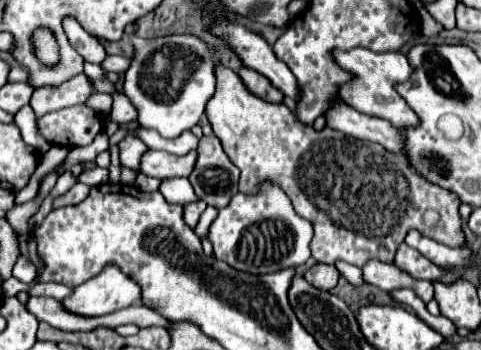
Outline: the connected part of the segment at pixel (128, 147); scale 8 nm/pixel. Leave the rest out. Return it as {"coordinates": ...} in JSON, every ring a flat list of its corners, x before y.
{"coordinates":[[128,135,128,141,126,141,126,139,124,139,124,141,120,141,120,143,118,143,118,147,120,147,120,151,124,153,124,155,120,155,120,157,122,157,122,159,128,159,128,167,138,171,138,163,140,163,142,153,146,151,146,145,144,145,138,137]]}

